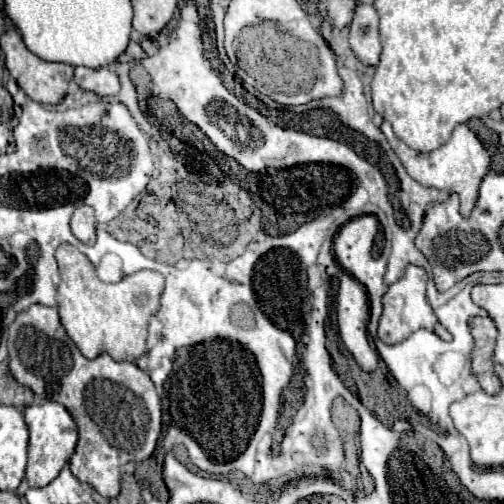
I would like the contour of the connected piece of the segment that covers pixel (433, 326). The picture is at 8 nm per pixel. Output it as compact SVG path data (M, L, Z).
M408 266L404 276L394 282L388 292L382 296L382 306L384 306L384 312L380 316L380 324L378 324L378 338L386 344L398 344L402 340L406 340L412 332L420 330L420 328L426 328L430 332L434 332L436 336L440 336L442 340L450 340L450 332L438 322L438 318L434 316L428 300L426 300L426 280L428 280L428 274L418 268L418 266Z

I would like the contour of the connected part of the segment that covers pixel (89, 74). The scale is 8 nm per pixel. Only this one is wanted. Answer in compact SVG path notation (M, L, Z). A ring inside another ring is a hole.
M78 66L78 68L74 68L74 82L82 90L94 92L98 96L116 96L120 90L118 76L110 68L90 70L90 68Z

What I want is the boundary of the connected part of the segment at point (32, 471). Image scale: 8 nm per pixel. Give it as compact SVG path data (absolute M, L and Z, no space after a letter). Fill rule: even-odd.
M40 402L28 406L24 410L24 422L28 426L30 442L28 442L28 464L26 464L26 480L32 488L48 486L70 460L76 442L78 442L78 428L72 420L70 412L60 406L58 402Z

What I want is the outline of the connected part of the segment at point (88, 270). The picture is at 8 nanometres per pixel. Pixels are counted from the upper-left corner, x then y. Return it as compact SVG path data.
M62 244L56 250L56 260L60 268L58 312L66 334L78 350L88 360L100 354L110 354L116 362L136 362L142 358L146 354L148 322L160 308L164 276L152 270L140 270L118 284L100 282L90 260L70 244Z

